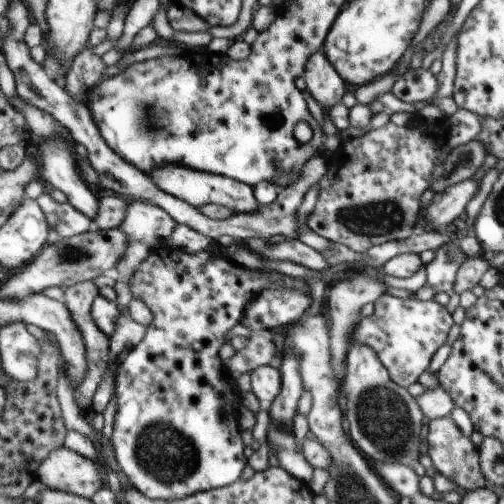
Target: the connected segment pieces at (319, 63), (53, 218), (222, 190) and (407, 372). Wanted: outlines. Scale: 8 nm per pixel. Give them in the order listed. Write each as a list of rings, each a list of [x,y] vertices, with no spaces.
[[[322,48],[308,58],[303,78],[312,97],[326,110],[334,108],[336,104],[342,104],[342,98],[349,89],[324,56]]]
[[[49,190],[40,194],[37,198],[40,208],[47,213],[48,224],[52,225],[60,238],[70,238],[85,232],[92,232],[97,229],[95,221],[84,216],[75,205],[59,203],[52,199]]]
[[[168,164],[164,168],[154,168],[148,176],[160,190],[184,200],[184,202],[195,206],[197,209],[207,204],[218,204],[236,210],[236,214],[244,214],[256,212],[262,206],[254,197],[251,185],[234,180],[232,177],[192,170],[192,168],[186,168],[184,164]]]
[[[382,294],[374,306],[372,316],[361,317],[356,324],[351,342],[372,348],[388,369],[390,380],[407,389],[419,382],[436,350],[446,343],[453,325],[452,315],[434,300],[402,299],[390,294]]]

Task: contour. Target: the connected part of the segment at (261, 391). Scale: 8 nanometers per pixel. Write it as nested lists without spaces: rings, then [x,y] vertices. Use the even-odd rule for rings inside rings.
[[[260,366],[250,373],[251,391],[261,402],[261,408],[267,409],[276,400],[282,390],[282,378],[278,369]]]

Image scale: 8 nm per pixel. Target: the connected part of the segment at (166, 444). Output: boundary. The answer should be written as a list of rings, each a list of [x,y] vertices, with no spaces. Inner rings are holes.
[[[168,246],[157,247],[154,251],[151,251],[148,258],[144,262],[140,262],[140,266],[136,268],[136,274],[130,280],[132,280],[130,282],[132,296],[142,298],[148,304],[148,308],[152,310],[153,319],[152,324],[147,326],[148,332],[146,332],[144,340],[141,340],[128,353],[128,356],[122,360],[115,371],[115,395],[118,409],[114,417],[112,446],[116,462],[118,462],[122,470],[121,472],[126,475],[131,485],[143,493],[144,496],[152,499],[180,500],[186,499],[188,496],[195,495],[198,492],[230,486],[230,484],[234,484],[240,478],[240,474],[242,474],[242,470],[246,466],[246,458],[242,454],[244,444],[242,444],[240,430],[238,430],[238,420],[236,420],[238,418],[236,408],[240,406],[241,396],[238,396],[236,384],[232,384],[228,380],[228,376],[222,372],[222,364],[220,364],[220,358],[218,358],[218,348],[222,348],[226,344],[228,332],[240,322],[242,314],[246,314],[244,306],[248,306],[254,302],[254,298],[258,294],[262,294],[262,290],[266,291],[266,288],[268,290],[276,288],[294,290],[296,288],[300,292],[310,294],[310,288],[301,279],[295,279],[280,273],[268,274],[266,271],[248,270],[244,266],[238,266],[238,261],[232,261],[222,252],[208,252],[204,250],[202,252],[188,253],[182,249],[173,249]]]

